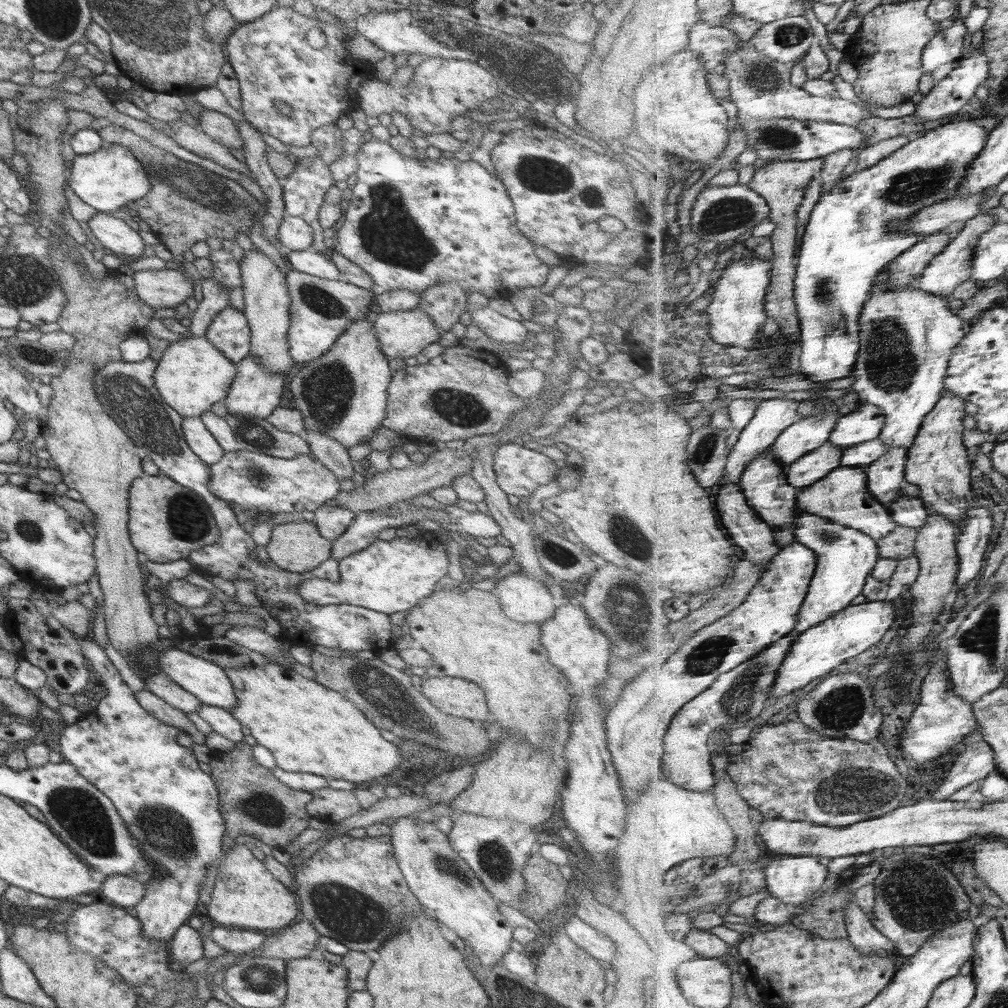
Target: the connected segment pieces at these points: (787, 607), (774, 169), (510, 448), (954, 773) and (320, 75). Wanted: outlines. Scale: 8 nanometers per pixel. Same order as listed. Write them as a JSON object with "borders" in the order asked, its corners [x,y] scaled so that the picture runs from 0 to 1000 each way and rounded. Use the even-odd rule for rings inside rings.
{"borders":[[[[791,536],[777,543],[733,603],[693,625],[660,659],[638,664],[615,685],[614,692],[600,710],[600,732],[620,792],[634,788],[644,770],[654,770],[654,774],[659,770],[660,728],[676,703],[699,688],[713,671],[745,655],[789,625],[810,564],[811,549],[806,544]]],[[[811,157],[801,160],[793,159],[771,159],[771,161],[751,162],[748,165],[749,171],[743,180],[743,185],[761,197],[764,203],[765,213],[761,219],[767,220],[770,224],[764,233],[768,242],[768,255],[766,256],[767,268],[765,268],[765,282],[759,297],[762,313],[767,315],[773,323],[773,330],[776,331],[776,338],[793,340],[794,337],[794,315],[788,297],[791,261],[788,256],[792,254],[791,249],[791,222],[793,222],[791,206],[798,199],[798,188],[802,183],[814,171],[818,163],[818,157]]],[[[515,438],[496,440],[488,450],[488,465],[492,481],[502,490],[509,492],[524,493],[533,482],[543,480],[552,474],[555,459],[545,455],[533,447],[523,445]]],[[[976,732],[964,736],[945,754],[945,758],[936,768],[934,777],[927,784],[925,792],[931,795],[939,794],[949,784],[969,774],[978,773],[989,764],[985,741]]],[[[269,7],[261,16],[246,23],[241,23],[227,35],[221,46],[223,61],[228,63],[231,76],[236,81],[238,92],[237,110],[243,121],[251,125],[255,131],[263,132],[277,139],[281,144],[289,146],[301,145],[308,141],[309,131],[322,123],[332,122],[340,113],[347,113],[354,107],[353,93],[356,83],[360,79],[370,78],[370,67],[364,61],[355,60],[342,51],[340,40],[342,37],[353,36],[347,24],[340,21],[342,28],[327,23],[317,22],[313,18],[303,18],[295,14],[289,7]],[[314,27],[322,34],[322,45],[310,48],[303,39],[303,34],[309,28]],[[271,99],[279,99],[287,105],[287,115],[278,115],[271,107]]]]}

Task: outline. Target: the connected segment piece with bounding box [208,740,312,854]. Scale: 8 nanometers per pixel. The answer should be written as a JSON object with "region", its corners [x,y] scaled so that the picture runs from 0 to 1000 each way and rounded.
{"region":[[[241,734],[234,736],[228,745],[213,745],[207,750],[208,771],[216,784],[216,801],[222,813],[222,828],[218,831],[221,847],[233,834],[246,831],[282,843],[286,835],[306,821],[303,799],[309,794],[309,788],[279,778],[268,764],[253,755],[249,741]]]}

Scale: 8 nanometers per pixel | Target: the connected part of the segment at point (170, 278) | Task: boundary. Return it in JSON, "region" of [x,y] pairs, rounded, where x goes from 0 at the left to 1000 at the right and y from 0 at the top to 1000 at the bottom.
{"region":[[[173,267],[134,269],[132,280],[136,296],[152,308],[173,306],[195,293],[195,285],[190,285],[180,270]]]}

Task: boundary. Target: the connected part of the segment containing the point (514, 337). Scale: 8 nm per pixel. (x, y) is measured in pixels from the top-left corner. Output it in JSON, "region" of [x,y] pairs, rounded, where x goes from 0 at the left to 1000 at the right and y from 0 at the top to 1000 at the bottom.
{"region":[[[477,305],[467,309],[467,320],[486,337],[500,341],[518,341],[523,333],[519,318],[505,316],[495,313],[485,305]]]}

